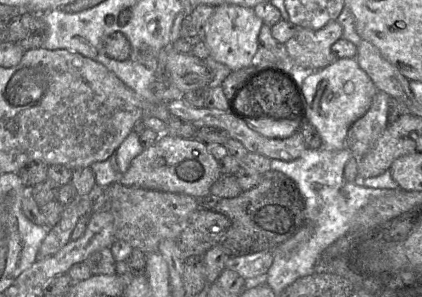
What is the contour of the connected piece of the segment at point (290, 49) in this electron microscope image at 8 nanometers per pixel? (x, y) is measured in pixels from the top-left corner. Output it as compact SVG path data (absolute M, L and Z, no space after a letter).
M332 21L319 30L297 27L295 35L284 44L284 47L301 70L317 72L336 60L331 47L341 38L342 26L338 21Z

